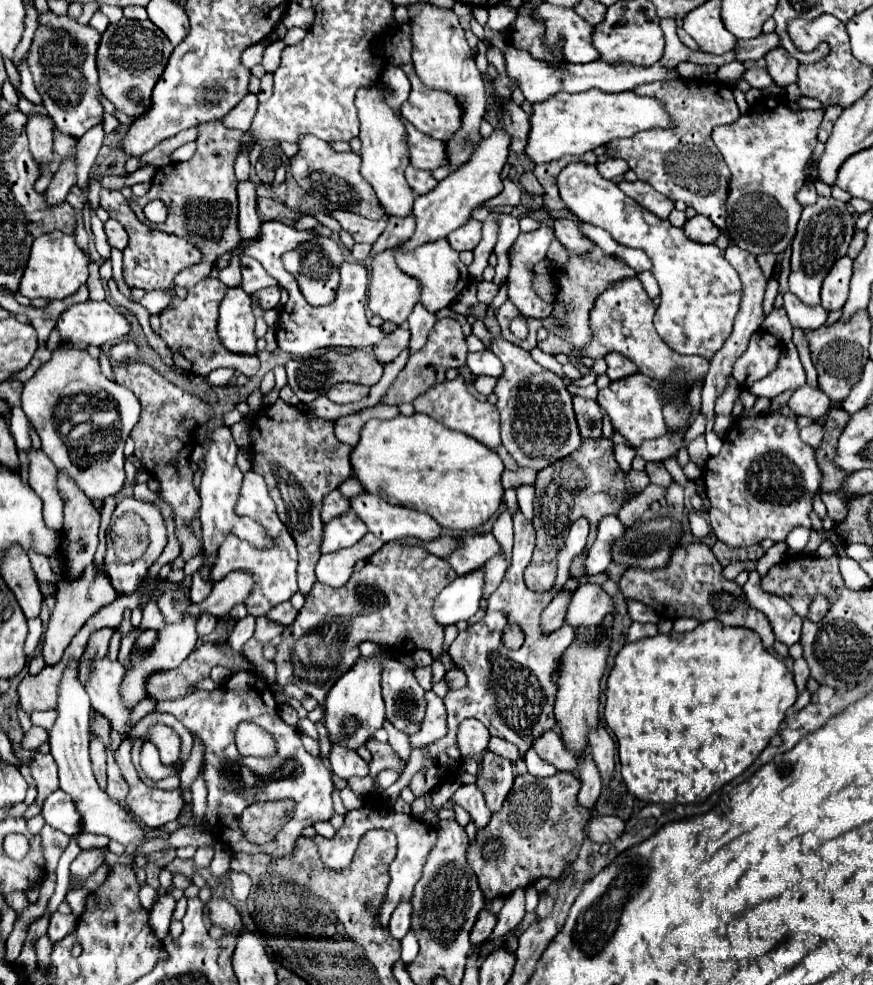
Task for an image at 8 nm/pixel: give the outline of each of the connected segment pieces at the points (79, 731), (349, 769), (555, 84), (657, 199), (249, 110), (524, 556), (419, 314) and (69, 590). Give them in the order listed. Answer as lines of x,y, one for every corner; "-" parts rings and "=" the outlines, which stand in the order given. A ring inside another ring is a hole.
68,658
66,670
62,674
62,680
58,684
58,704
56,704
56,722
48,732
48,740
52,746
52,756
58,765
59,786
72,796
76,810
82,816
82,832
92,834
104,834
112,840
118,840
120,844
134,842
136,846
142,846
144,834
142,828
134,822
134,816
124,810
118,802
112,802
108,794
96,784
90,758
88,758
88,720
90,720
90,700
84,690
82,682
78,680
81,662
76,658
=
334,744
332,752
330,752
330,764
336,776
340,776
342,780
350,780
352,776
368,776
368,764
352,750
=
487,24
483,25
483,28
485,41
492,43
494,46
500,46
504,50
508,76
514,78
520,84
520,90
522,90
524,98
530,104
544,102
544,100
548,100
550,96
554,96
554,94
558,94
562,90
566,90
566,92
582,92
582,90
598,88
602,92
618,94
618,92
634,90
640,84
668,82
668,80
680,78
680,74
676,72
676,68
664,68
660,62
656,62
652,66
636,66
636,64
628,64
628,62
608,64
608,62
602,62
602,60
596,60
596,62
590,62
590,64
562,64
562,66
558,66
558,64
546,64
546,62
540,62
540,60
534,60
524,50
510,48
500,33
491,30
=
636,180
632,182
620,182
618,184
620,190
624,190
630,198
634,198
638,204
642,204
646,210
654,212
658,218
668,218
670,212
674,210
674,202
668,200
664,194
656,192
648,182
640,182
=
249,92
234,108
230,110
224,118
222,118
222,124
232,128
232,130
240,130
240,132
246,132
252,124
252,118
256,114
258,107
258,98
256,95
=
520,512
513,514
512,520
514,528
512,566
506,572
498,590
488,598
486,616
480,622
462,630
450,646
450,656
454,664
466,672
468,684
466,688
460,690
462,692
460,696
452,696
452,700
446,702
448,734
426,746
424,766
412,776
408,784
416,798
434,792
442,782
450,780
458,772
460,756
454,740
456,740
458,724
466,718
476,718
484,722
490,734
512,742
520,752
520,760
524,760
536,736
542,736
548,730
558,730
554,718
554,700
558,686
552,680
552,672
556,672
556,660
560,660
566,648
572,644
574,632
568,630
568,626
564,624
560,630
552,632
550,636
542,636
540,614
571,578
571,572
557,572
554,587
550,592
538,594
528,590
524,584
524,570
532,560
536,534
532,524
526,522
526,518
-
510,620
516,620
526,634
524,646
520,650
508,650
502,644
502,630
-
464,698
468,698
470,702
462,702
=
418,302
418,304
412,308
412,314
408,316
408,324
410,324
410,334
412,334
410,352
416,352
416,350
420,350
420,348
426,344
428,332
430,332
430,328
436,324
436,316
430,314
430,312
=
94,564
88,566
84,570
84,574
68,584
58,584
58,592
56,592
56,606
50,614
50,624
48,630
44,634
44,644
42,644
42,656
46,666
54,666
62,660
64,650
68,648
70,640
78,634
78,630
86,624
86,620
90,616
94,616
102,606
114,602
116,598
116,590
112,588
110,580
106,574
102,574

